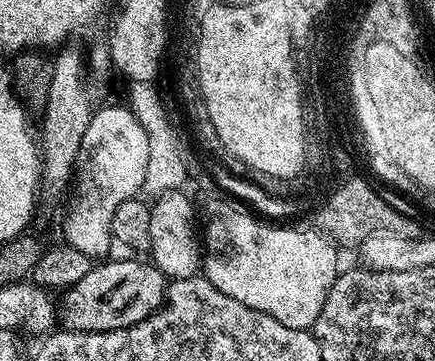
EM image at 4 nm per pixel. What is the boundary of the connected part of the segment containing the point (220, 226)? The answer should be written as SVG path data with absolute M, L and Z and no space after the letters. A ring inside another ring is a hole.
M208 194L206 196L199 196L196 201L196 221L200 226L200 248L202 250L200 273L201 276L208 279L208 283L212 283L212 287L216 287L216 291L224 291L224 295L228 295L228 299L236 299L236 303L244 303L244 307L252 307L252 311L260 311L264 315L272 315L272 319L276 319L276 323L284 323L284 327L310 329L314 326L316 319L320 315L320 307L324 307L324 299L328 299L328 291L335 279L338 278L340 272L340 266L338 266L339 250L335 248L329 239L309 227L289 229L286 226L289 224L286 223L267 223L265 220L255 216L245 204L239 203L237 200L231 199L226 195Z

